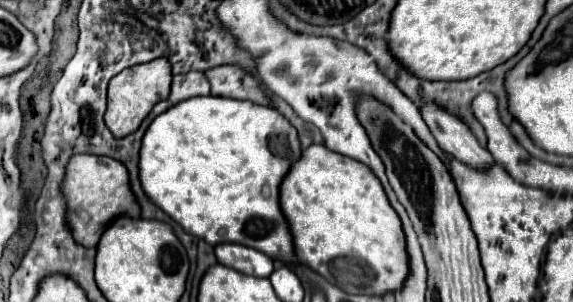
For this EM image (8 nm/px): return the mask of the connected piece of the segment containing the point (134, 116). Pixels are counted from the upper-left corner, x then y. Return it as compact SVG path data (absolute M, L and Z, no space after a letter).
M154 59L142 65L134 65L112 77L108 85L108 111L104 121L106 127L114 133L114 137L126 137L134 133L140 127L140 123L146 119L146 115L152 111L152 107L158 101L168 99L170 83L172 83L172 71L166 59Z

